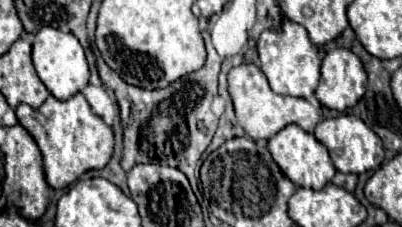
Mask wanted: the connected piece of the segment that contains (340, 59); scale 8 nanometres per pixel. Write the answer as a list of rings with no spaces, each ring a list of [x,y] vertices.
[[[336,48],[322,60],[322,78],[316,98],[338,112],[352,108],[366,92],[366,72],[360,58],[348,48]]]

